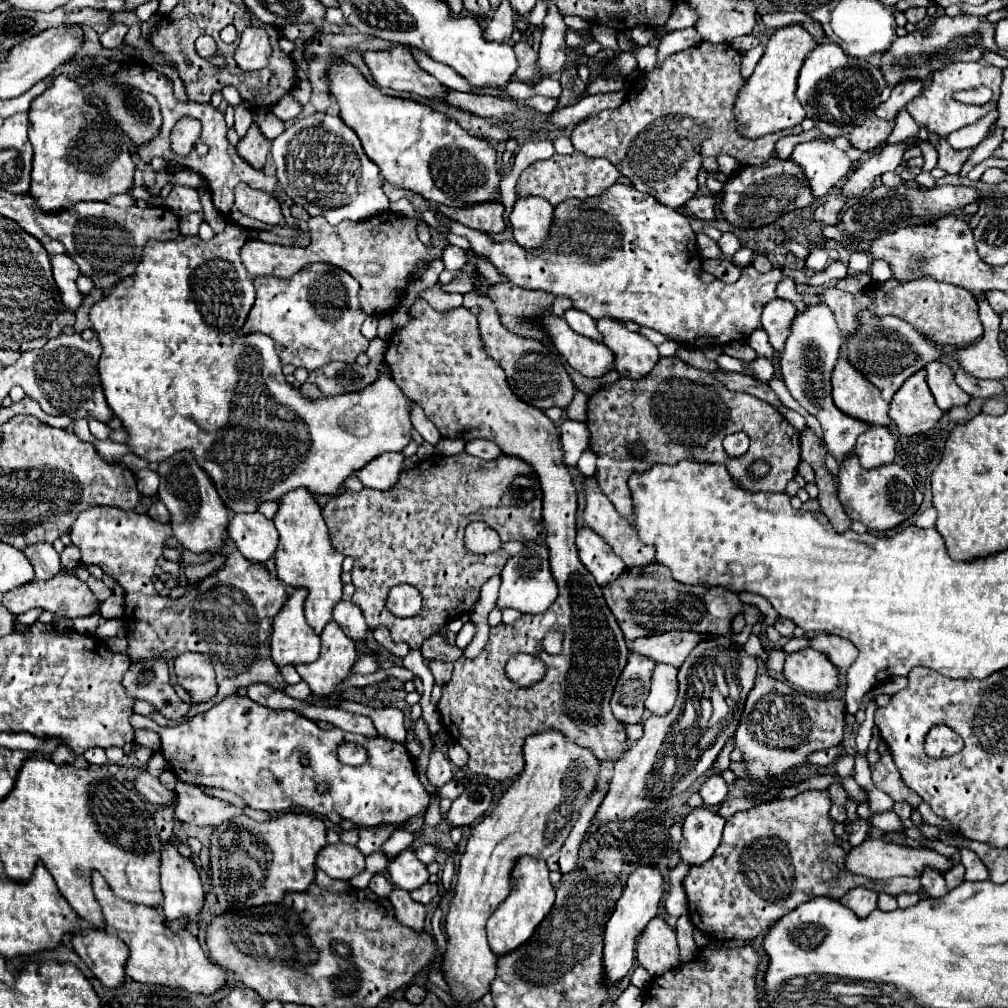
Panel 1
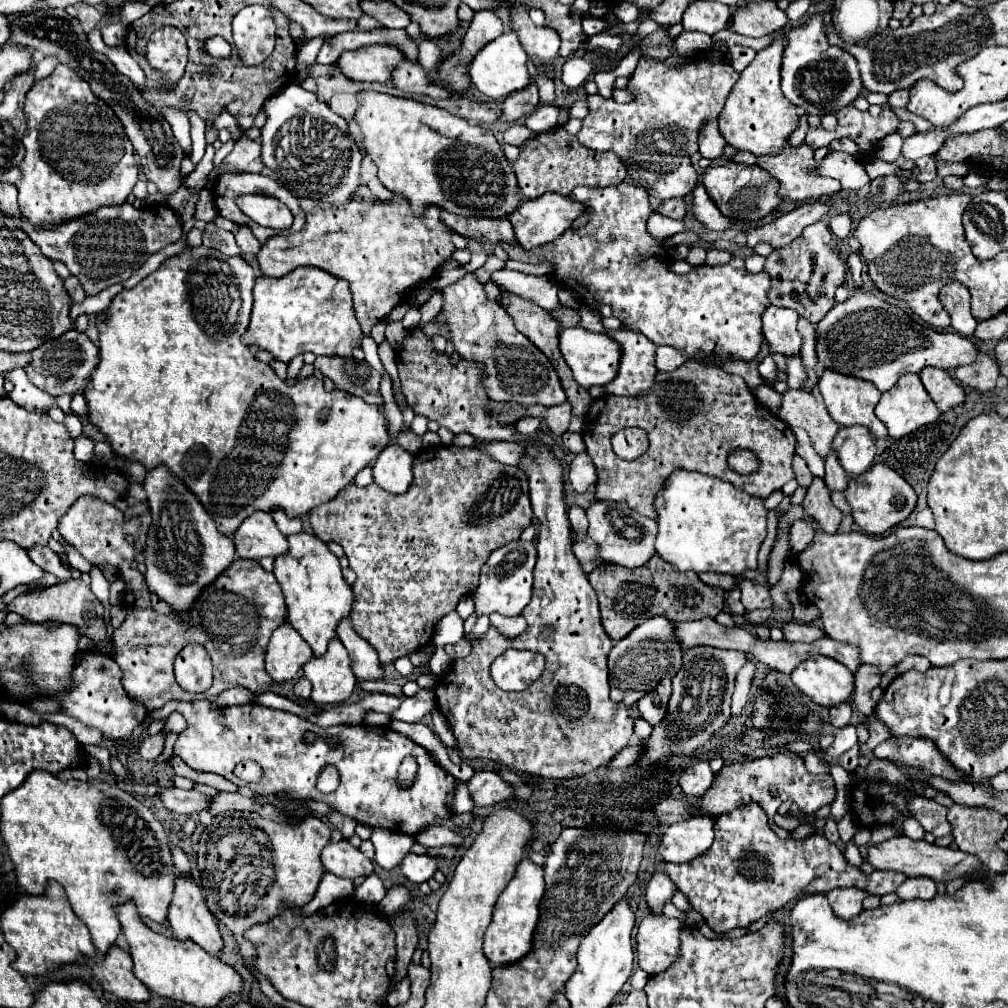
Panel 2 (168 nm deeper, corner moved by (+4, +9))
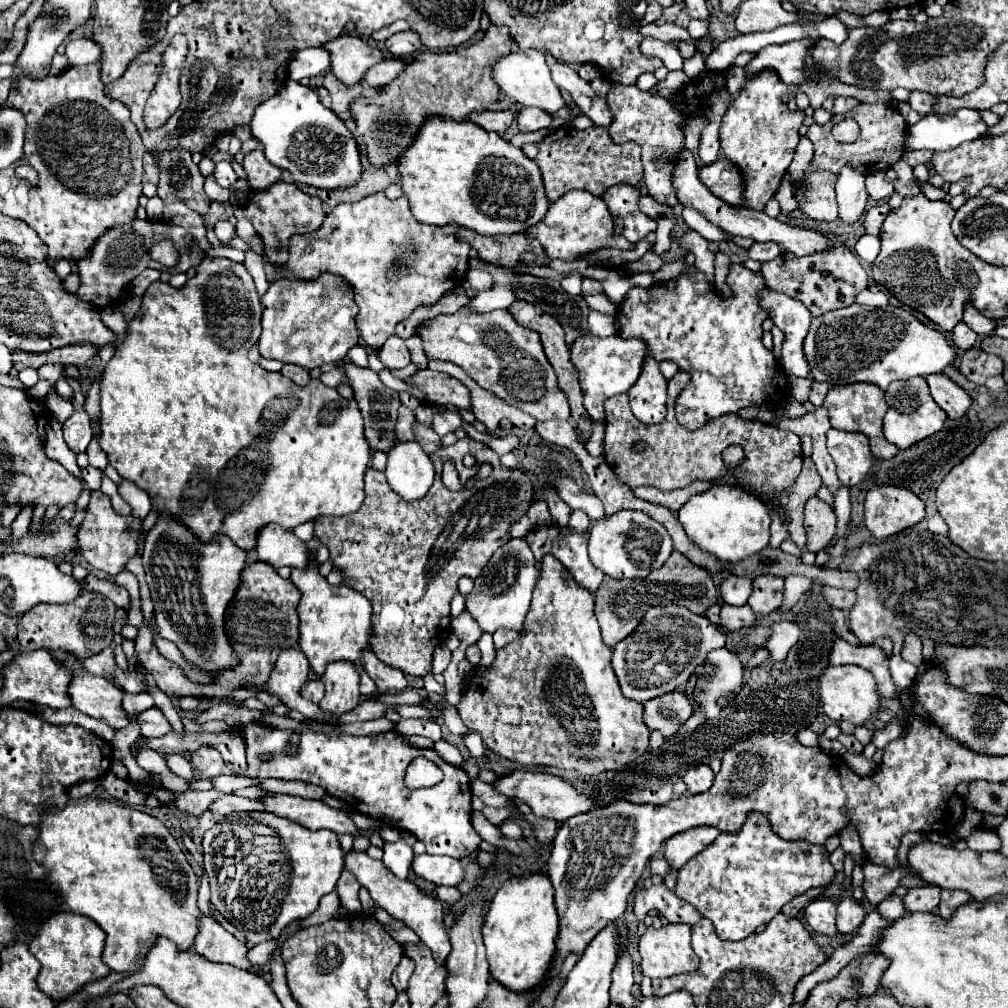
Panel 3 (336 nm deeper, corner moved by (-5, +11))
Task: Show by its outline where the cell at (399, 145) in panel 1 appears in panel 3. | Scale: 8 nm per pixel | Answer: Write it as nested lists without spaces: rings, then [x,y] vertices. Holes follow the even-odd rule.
[[[427,118],[413,144],[399,158],[403,194],[409,198],[413,216],[423,224],[457,224],[483,236],[511,236],[525,232],[543,220],[549,200],[543,190],[539,166],[495,132],[487,132],[473,122],[453,122],[449,118]]]

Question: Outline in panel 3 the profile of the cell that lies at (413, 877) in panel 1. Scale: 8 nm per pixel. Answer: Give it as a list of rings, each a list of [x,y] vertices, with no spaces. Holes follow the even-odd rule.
[[[421,854],[413,860],[413,872],[421,876],[427,882],[433,882],[437,886],[459,886],[465,878],[465,870],[459,860],[447,858],[447,856],[431,856]]]

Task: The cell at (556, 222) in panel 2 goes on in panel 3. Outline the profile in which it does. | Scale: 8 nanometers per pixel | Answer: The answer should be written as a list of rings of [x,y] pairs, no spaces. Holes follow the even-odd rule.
[[[575,190],[567,192],[563,198],[553,202],[547,210],[547,216],[531,226],[525,232],[527,238],[537,238],[547,252],[549,258],[559,258],[559,260],[577,260],[583,254],[593,254],[603,248],[617,248],[617,250],[633,250],[635,244],[631,244],[627,238],[617,236],[613,232],[613,216],[607,208],[607,204],[585,192],[585,190]]]

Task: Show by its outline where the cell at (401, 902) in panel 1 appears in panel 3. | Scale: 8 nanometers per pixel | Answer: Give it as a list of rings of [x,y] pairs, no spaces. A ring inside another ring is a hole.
[[[401,958],[401,962],[397,964],[397,968],[395,968],[393,976],[391,976],[391,984],[395,986],[397,992],[403,992],[407,988],[407,980],[413,974],[413,968],[415,966],[413,966],[413,962],[409,958]]]

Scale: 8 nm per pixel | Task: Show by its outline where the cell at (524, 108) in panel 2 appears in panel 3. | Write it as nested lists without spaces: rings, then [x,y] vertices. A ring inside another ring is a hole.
[[[517,106],[515,110],[505,110],[505,112],[491,112],[491,110],[487,110],[487,112],[473,112],[467,120],[471,120],[473,124],[477,124],[477,126],[481,126],[485,130],[493,130],[497,134],[503,134],[511,126],[511,122],[515,120],[519,108],[521,106]]]

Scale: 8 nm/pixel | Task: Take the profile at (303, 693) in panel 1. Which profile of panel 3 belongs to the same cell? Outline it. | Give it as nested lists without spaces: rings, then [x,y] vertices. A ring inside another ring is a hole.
[[[311,680],[311,682],[307,682],[307,684],[303,686],[303,692],[301,692],[301,694],[303,694],[307,700],[319,704],[319,700],[321,700],[323,694],[325,694],[325,686],[323,686],[321,680]]]

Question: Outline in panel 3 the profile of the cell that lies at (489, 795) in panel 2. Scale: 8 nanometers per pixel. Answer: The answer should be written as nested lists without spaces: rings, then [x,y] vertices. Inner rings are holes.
[[[515,770],[513,774],[507,774],[507,776],[499,778],[497,784],[495,784],[495,790],[499,794],[507,796],[507,798],[523,800],[525,804],[531,806],[533,814],[543,816],[543,818],[551,818],[555,822],[565,822],[571,816],[589,812],[589,810],[599,806],[589,796],[577,794],[577,790],[569,782],[561,780],[559,776],[553,776],[553,774],[547,774],[547,772],[539,772],[539,770]]]

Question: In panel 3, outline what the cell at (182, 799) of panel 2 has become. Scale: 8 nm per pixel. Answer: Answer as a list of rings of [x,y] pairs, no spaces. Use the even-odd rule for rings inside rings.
[[[225,794],[225,796],[219,798],[217,802],[213,802],[209,810],[211,810],[213,814],[219,814],[219,816],[227,816],[227,814],[231,814],[231,812],[253,812],[253,810],[267,812],[267,808],[263,806],[263,802],[249,800],[249,798],[239,798],[239,796],[235,796],[235,794]]]

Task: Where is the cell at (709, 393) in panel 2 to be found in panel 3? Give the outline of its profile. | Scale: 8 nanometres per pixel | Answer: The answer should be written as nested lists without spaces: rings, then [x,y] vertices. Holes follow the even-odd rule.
[[[677,372],[669,380],[669,386],[667,386],[667,416],[665,416],[665,420],[661,424],[647,426],[647,424],[639,422],[631,414],[627,394],[615,394],[615,396],[607,398],[607,402],[603,404],[605,406],[605,460],[609,462],[613,472],[621,478],[621,482],[625,482],[629,488],[655,486],[655,488],[659,488],[663,492],[669,492],[669,490],[675,490],[675,488],[683,488],[683,486],[687,486],[687,484],[691,484],[695,480],[713,480],[713,478],[719,478],[725,472],[721,452],[731,444],[739,444],[745,450],[745,460],[735,470],[735,476],[741,480],[741,484],[745,488],[751,488],[751,490],[755,490],[759,494],[765,494],[765,496],[777,496],[785,488],[793,486],[793,482],[799,476],[801,462],[803,462],[799,436],[795,436],[791,432],[785,432],[785,430],[779,430],[775,426],[763,424],[759,420],[743,420],[737,414],[719,416],[717,420],[713,420],[713,422],[709,422],[709,424],[705,424],[705,426],[701,426],[697,430],[687,430],[685,426],[681,426],[677,422],[677,418],[675,418],[675,400],[677,400],[679,392],[689,384],[689,378],[691,376],[687,372]],[[639,442],[645,444],[645,448],[641,452],[633,450],[633,446],[639,444]]]

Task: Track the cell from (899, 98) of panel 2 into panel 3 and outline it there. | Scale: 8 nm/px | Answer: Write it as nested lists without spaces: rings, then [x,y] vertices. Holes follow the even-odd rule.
[[[911,92],[909,104],[913,110],[917,110],[921,116],[925,116],[931,112],[931,106],[935,106],[935,96],[925,94],[925,92]]]

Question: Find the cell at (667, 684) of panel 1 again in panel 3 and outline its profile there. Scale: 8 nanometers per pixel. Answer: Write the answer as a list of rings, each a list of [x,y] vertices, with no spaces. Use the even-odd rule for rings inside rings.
[[[675,690],[671,694],[663,694],[645,702],[643,720],[649,726],[649,730],[657,730],[663,738],[671,738],[691,718],[691,714],[693,706],[689,698]]]

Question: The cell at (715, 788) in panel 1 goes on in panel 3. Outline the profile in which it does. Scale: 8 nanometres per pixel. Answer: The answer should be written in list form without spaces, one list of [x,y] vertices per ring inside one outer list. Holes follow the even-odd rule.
[[[701,764],[701,766],[693,768],[693,770],[687,770],[685,776],[683,776],[683,782],[687,784],[687,790],[689,790],[691,794],[701,794],[701,792],[705,792],[707,788],[711,788],[713,776],[715,776],[715,774],[711,772],[711,768],[709,768],[707,764]]]

